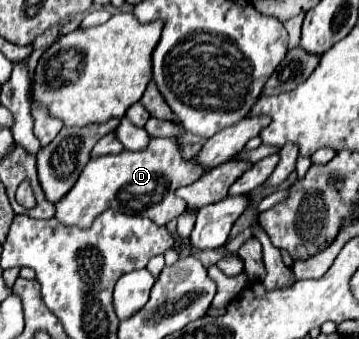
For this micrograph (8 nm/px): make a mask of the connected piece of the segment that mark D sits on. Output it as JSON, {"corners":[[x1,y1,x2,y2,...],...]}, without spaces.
{"corners":[[153,138,147,150,143,152,121,152,91,158,91,162,79,174,73,190,55,202,55,218,65,226,89,228,97,214,107,208,115,208,117,212,125,212,129,216,145,216,155,224,163,226,169,220,181,216,185,212,185,202,175,196,179,186,187,186,195,182,205,170,201,170,195,162,183,160,177,148,177,142,171,138]]}

